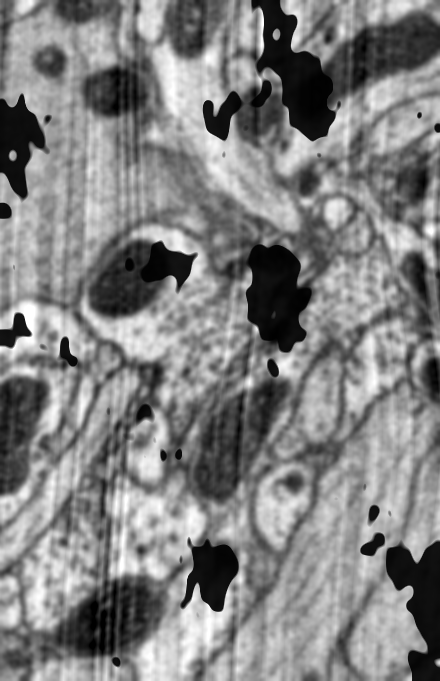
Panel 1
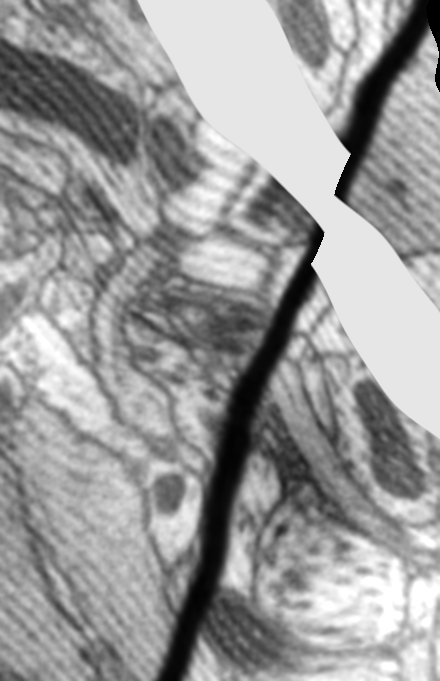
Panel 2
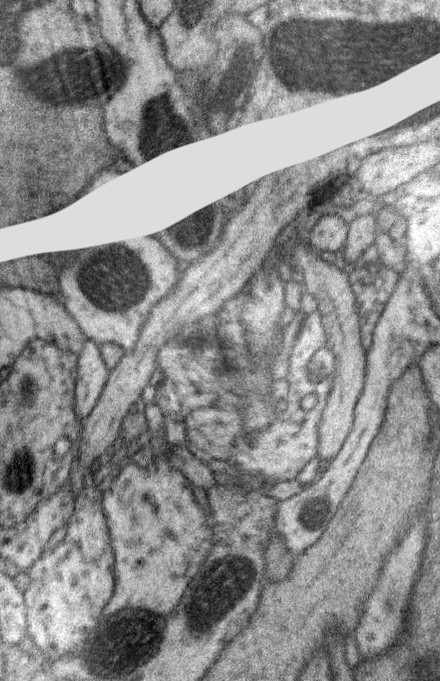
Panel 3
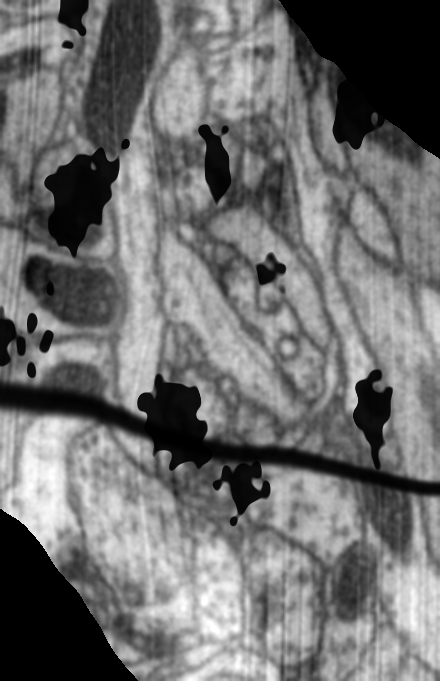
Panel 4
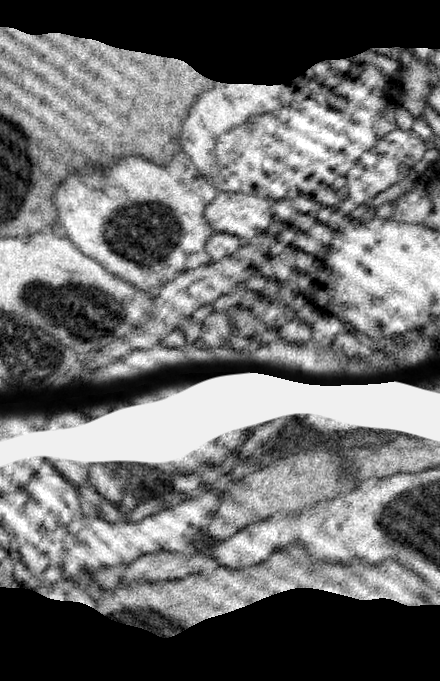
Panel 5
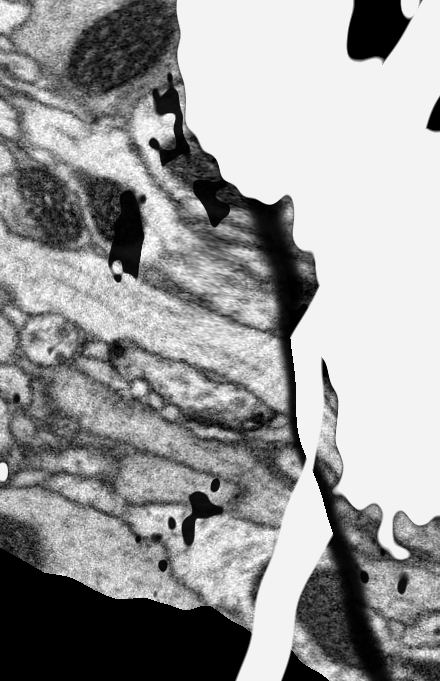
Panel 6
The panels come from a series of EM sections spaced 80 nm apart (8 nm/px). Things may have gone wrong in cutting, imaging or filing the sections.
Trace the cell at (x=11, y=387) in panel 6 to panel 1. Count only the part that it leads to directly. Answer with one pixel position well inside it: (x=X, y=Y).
(x=357, y=236)

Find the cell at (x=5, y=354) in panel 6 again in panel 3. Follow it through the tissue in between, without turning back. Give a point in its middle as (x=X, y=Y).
(x=384, y=172)

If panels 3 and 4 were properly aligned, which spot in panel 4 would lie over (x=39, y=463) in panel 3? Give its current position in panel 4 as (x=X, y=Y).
(x=161, y=560)

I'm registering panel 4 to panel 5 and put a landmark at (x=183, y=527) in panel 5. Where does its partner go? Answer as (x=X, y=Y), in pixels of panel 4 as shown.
(x=316, y=202)

